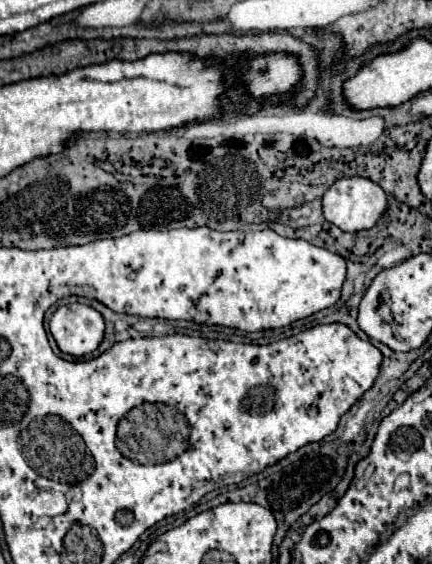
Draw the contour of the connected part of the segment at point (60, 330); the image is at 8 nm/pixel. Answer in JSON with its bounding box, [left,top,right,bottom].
[49,303,105,357]

